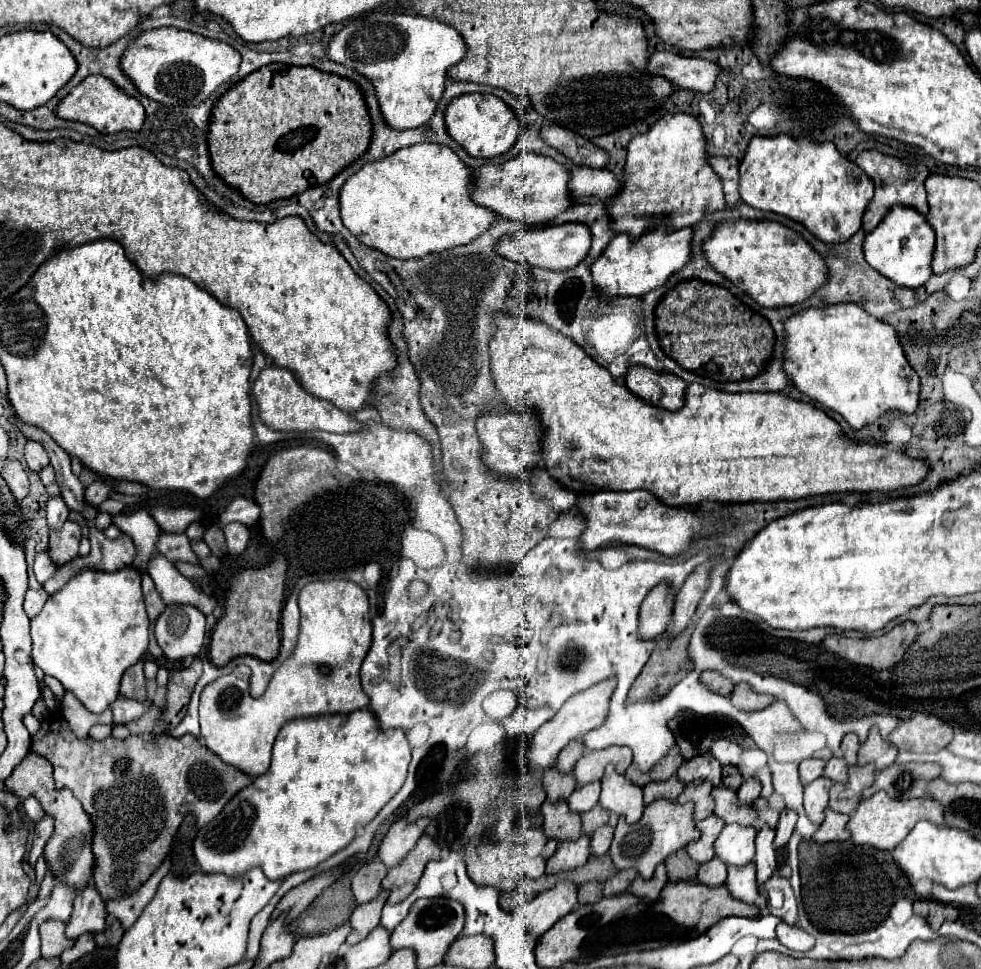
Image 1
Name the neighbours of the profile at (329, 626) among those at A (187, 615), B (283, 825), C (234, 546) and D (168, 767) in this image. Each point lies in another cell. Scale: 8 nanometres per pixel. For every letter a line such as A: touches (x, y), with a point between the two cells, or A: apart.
A: apart
B: touches (302, 718)
C: apart
D: touches (224, 760)

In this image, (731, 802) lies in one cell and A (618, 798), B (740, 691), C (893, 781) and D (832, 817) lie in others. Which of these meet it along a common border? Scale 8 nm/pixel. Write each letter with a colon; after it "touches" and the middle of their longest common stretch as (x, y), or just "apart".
A: apart
B: apart
C: apart
D: apart

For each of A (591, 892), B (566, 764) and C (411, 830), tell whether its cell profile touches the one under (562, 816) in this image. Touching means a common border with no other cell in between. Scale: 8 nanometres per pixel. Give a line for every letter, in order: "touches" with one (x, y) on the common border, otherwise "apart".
A: apart
B: apart
C: apart

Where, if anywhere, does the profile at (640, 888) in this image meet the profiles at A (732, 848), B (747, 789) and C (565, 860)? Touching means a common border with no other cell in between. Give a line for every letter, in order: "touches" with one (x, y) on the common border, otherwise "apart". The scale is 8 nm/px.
A: apart
B: apart
C: apart

